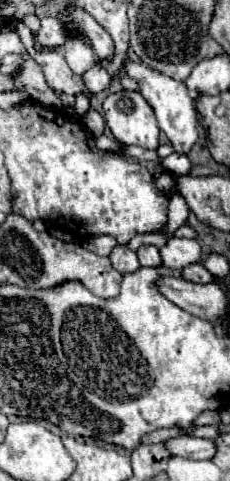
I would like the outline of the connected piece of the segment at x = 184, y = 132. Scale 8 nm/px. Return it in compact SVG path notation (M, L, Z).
M127 62L123 72L129 74L129 78L137 80L141 86L141 94L143 98L151 104L151 108L155 110L159 128L167 134L167 138L171 140L175 152L187 154L191 150L191 146L197 140L197 110L195 110L195 102L189 98L187 94L187 86L183 82L177 82L145 64L135 64L135 62Z

